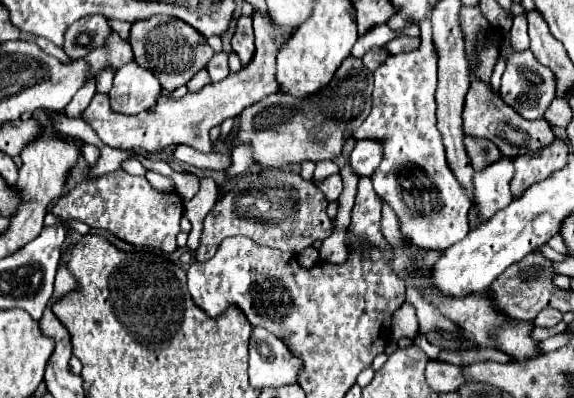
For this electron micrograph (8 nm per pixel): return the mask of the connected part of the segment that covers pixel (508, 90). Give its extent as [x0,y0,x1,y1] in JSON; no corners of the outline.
[501,40,555,120]

